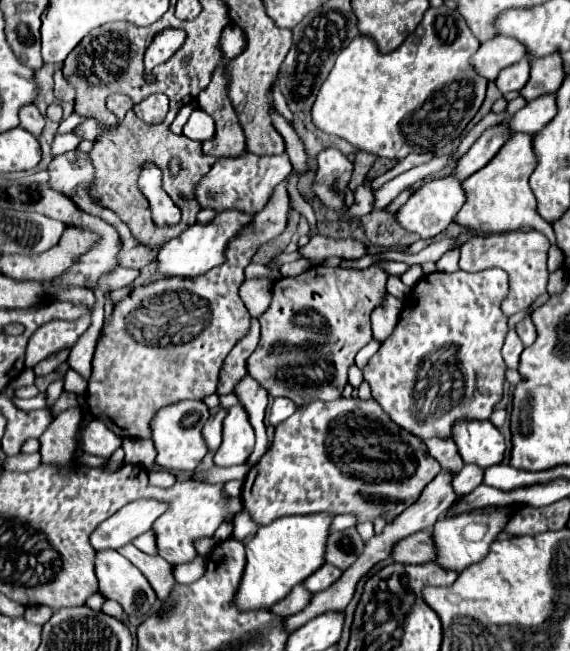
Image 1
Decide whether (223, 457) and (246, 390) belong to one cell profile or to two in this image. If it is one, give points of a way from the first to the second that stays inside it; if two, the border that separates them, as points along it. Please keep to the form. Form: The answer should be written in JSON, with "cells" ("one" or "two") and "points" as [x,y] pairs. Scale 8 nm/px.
{"cells":"two","points":[[240,403],[248,412],[249,420],[256,436],[253,453],[249,456],[246,463]]}

